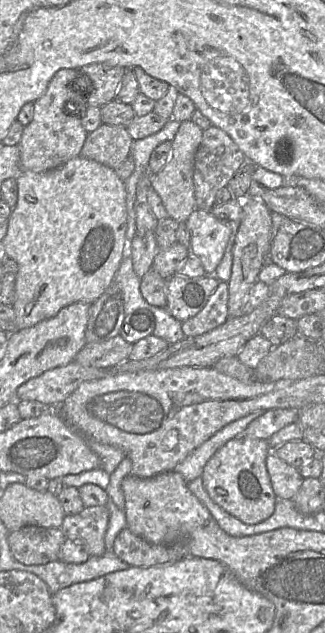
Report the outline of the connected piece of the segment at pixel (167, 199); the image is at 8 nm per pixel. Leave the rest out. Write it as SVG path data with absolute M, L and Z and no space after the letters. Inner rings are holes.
M191 120L183 121L172 140L172 149L165 166L151 175L152 189L159 195L169 218L179 223L185 222L190 214L197 210L193 173L194 158L201 143L203 130Z

